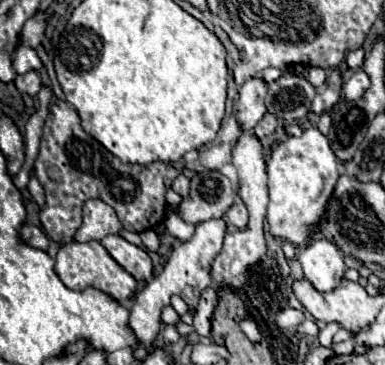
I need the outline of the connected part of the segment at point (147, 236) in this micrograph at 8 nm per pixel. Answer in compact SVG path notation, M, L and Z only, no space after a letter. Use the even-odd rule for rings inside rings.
M147 229L140 234L143 246L149 250L156 252L160 247L159 236L155 233L153 229Z

